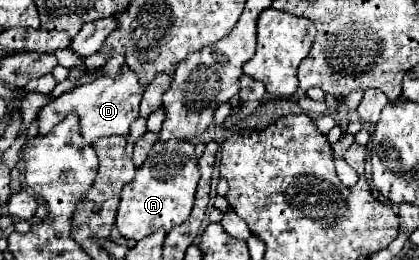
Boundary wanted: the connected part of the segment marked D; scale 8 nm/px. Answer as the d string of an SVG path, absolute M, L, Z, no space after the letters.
M123 66L123 76L119 80L101 76L89 84L77 86L71 92L61 94L59 98L51 100L47 106L43 106L37 114L37 132L39 134L49 134L55 124L59 124L67 114L79 116L79 128L81 128L81 138L87 144L93 144L99 138L107 138L113 134L127 136L131 122L139 116L139 102L141 102L143 90L139 86L139 78L135 72L129 70L129 66Z

